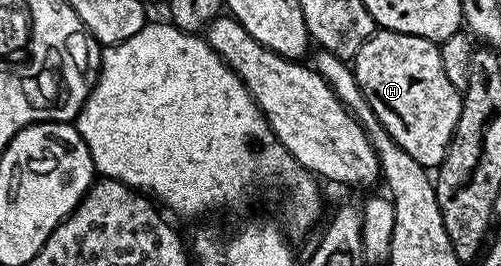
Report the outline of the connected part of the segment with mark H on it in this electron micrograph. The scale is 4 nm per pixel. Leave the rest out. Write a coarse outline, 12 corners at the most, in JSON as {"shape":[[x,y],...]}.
{"shape":[[375,31],[352,61],[376,118],[437,169],[460,122],[435,41]]}

